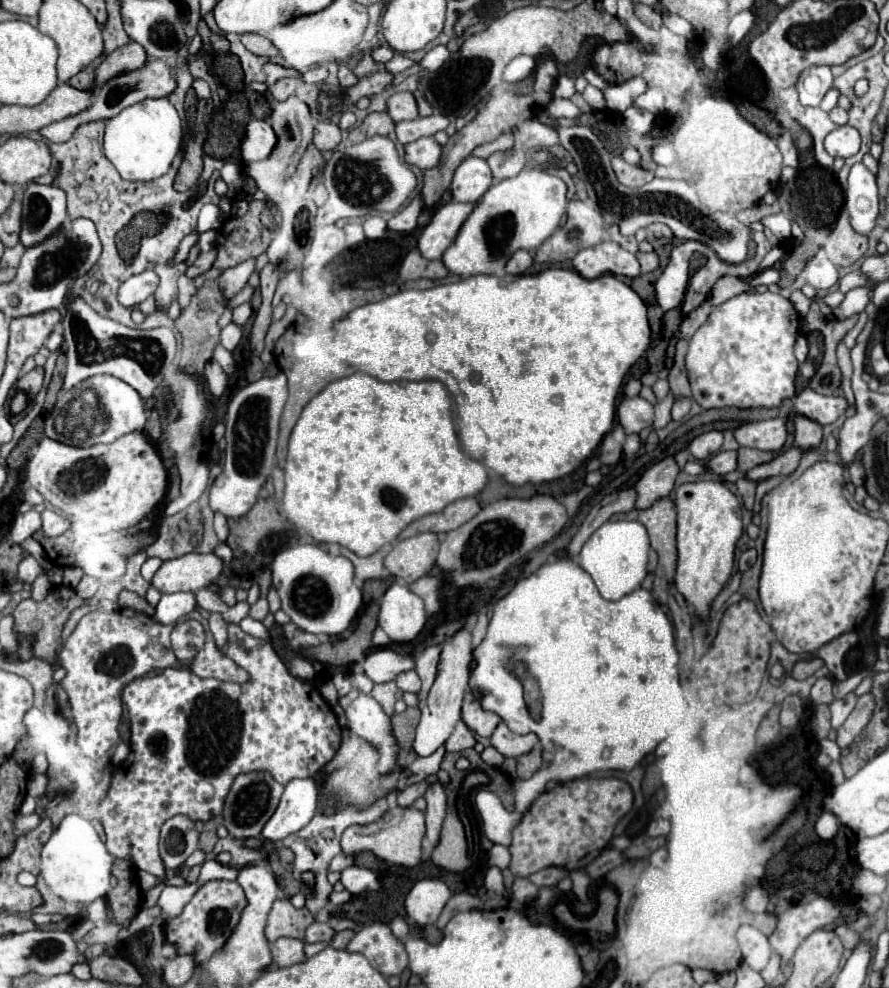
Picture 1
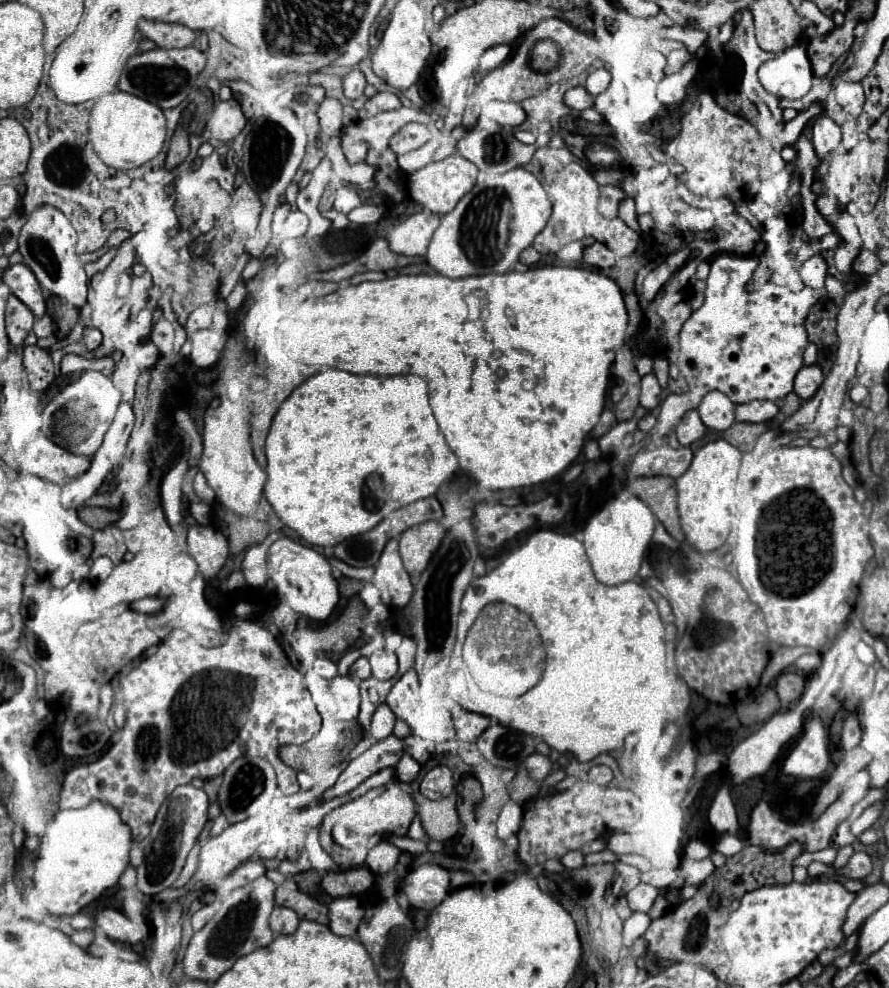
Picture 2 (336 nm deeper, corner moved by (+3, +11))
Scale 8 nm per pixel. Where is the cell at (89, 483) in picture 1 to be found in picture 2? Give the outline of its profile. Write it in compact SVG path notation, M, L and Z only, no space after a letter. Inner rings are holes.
M47 437L35 439L23 451L23 471L57 485L67 485L69 479L85 473L89 463L89 457L67 453Z

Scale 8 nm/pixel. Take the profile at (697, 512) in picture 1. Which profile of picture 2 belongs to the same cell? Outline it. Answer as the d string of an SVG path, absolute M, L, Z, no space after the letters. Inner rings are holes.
M725 439L709 441L699 451L695 451L691 467L677 479L681 527L685 531L687 541L699 551L715 551L727 539L731 527L731 513L723 503L729 503L735 495L733 491L737 483L741 457L743 453Z

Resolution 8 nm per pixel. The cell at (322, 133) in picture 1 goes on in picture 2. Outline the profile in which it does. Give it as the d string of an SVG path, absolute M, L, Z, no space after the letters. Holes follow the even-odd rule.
M327 97L327 99L319 105L317 117L319 117L321 129L323 129L329 137L339 137L339 135L341 135L341 129L343 129L341 115L343 115L343 105L341 105L337 99L333 99L333 97Z

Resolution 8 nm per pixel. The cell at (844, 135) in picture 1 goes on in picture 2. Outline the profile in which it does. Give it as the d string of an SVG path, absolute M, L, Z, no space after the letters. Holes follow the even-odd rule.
M821 115L813 121L813 139L811 141L813 141L817 157L827 159L837 151L841 143L841 127L827 115Z

